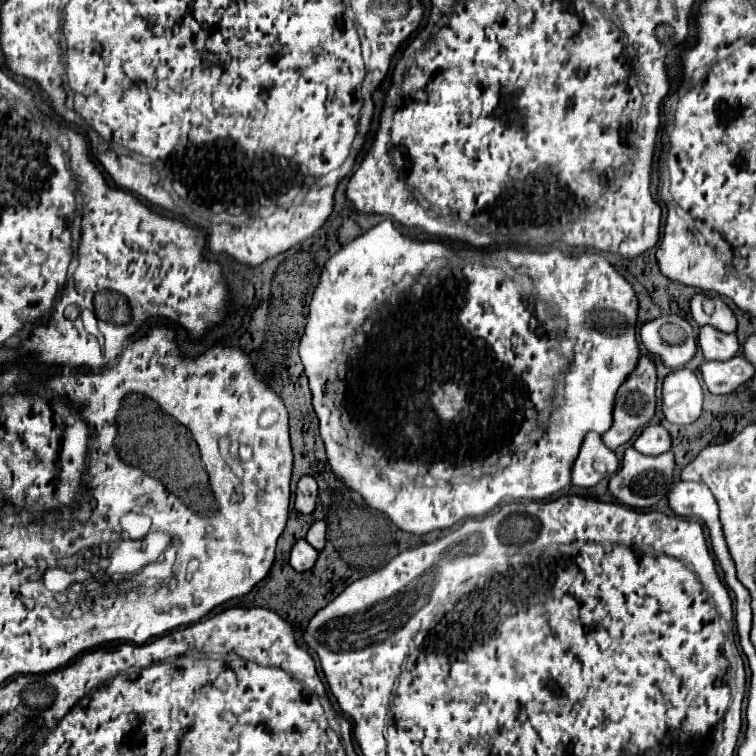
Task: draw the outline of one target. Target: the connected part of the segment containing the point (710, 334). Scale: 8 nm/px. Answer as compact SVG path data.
M700 327L698 343L702 347L706 361L732 359L740 349L734 333L722 333L722 331L716 331L714 327Z

